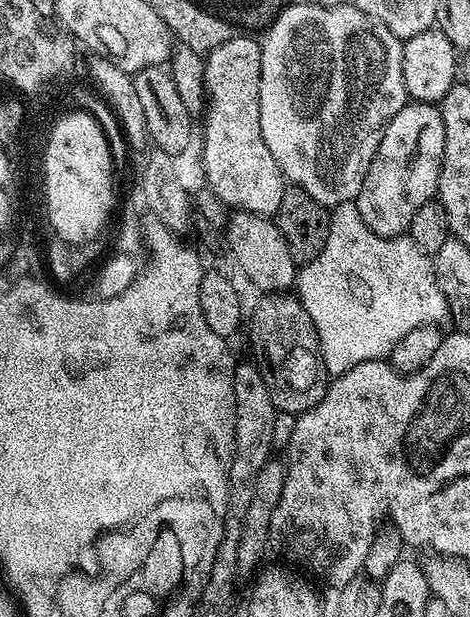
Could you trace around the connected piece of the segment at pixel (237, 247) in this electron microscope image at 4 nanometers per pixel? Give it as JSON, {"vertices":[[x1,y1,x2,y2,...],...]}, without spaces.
{"vertices":[[236,211,227,218,226,249,236,265,260,288,260,291,288,291,298,277,298,265,293,261,282,239,280,228,271,216,262,213]]}

